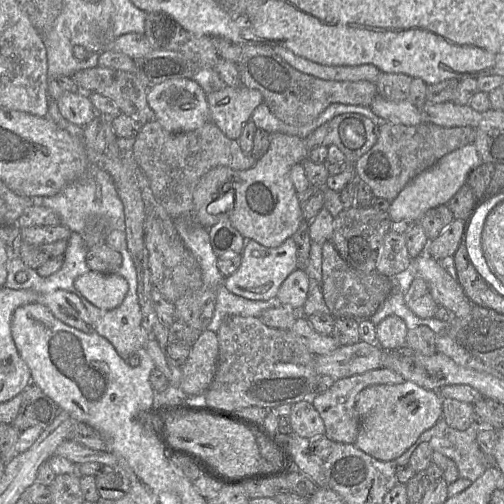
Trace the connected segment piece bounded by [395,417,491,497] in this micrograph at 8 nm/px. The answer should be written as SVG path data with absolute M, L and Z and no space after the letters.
M442 417L432 428L424 431L407 451L395 459L395 462L397 465L408 464L415 448L420 443L428 443L433 437L446 439L454 449L452 460L458 468L460 477L447 487L447 497L453 497L466 490L491 466L477 443L480 428L479 424L474 423L464 431L456 430Z

